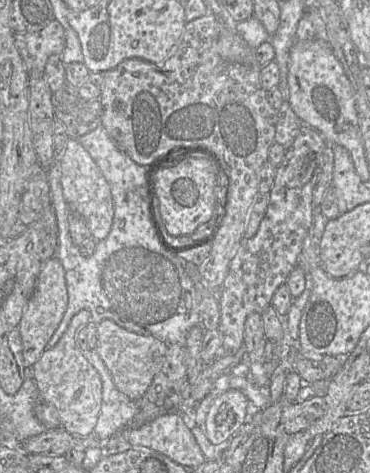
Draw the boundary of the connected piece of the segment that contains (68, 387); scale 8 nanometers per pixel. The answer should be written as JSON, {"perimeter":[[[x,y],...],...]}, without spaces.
{"perimeter":[[[80,310],[73,316],[58,343],[47,348],[32,367],[39,399],[55,407],[63,429],[81,437],[93,435],[102,403],[101,378],[76,342],[77,330],[89,321],[90,312]]]}

